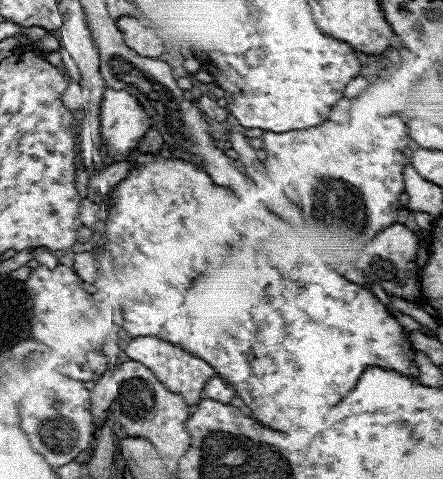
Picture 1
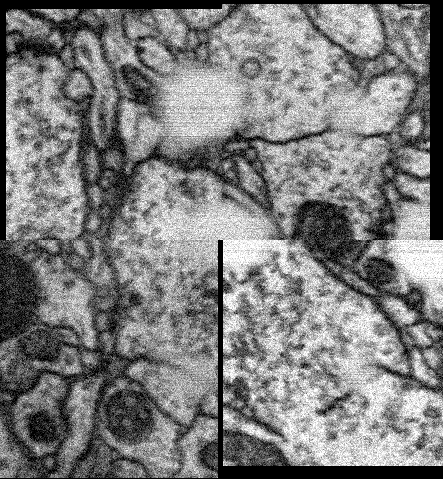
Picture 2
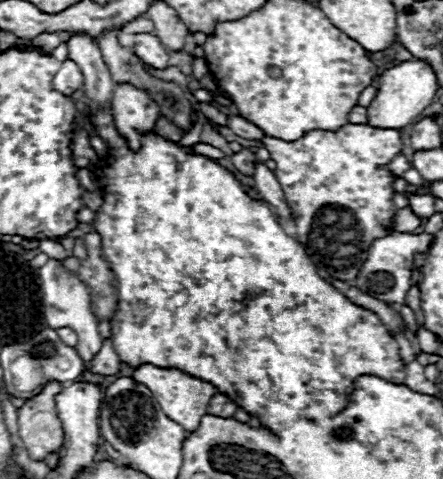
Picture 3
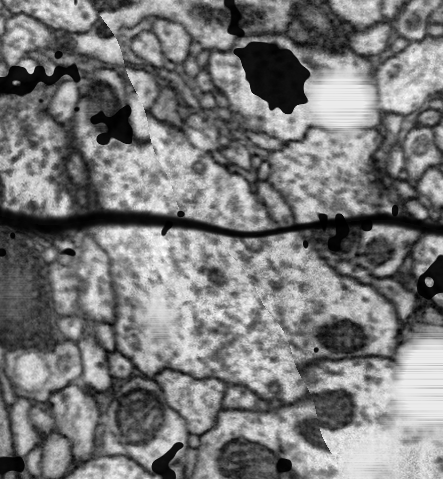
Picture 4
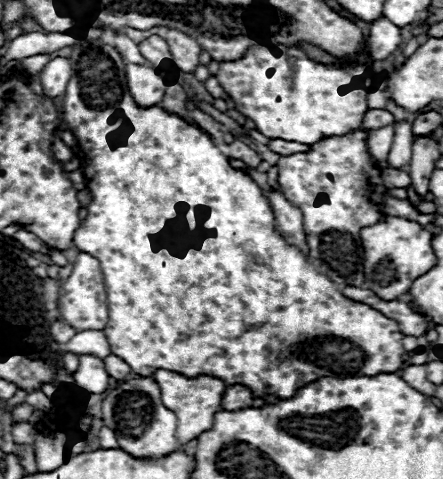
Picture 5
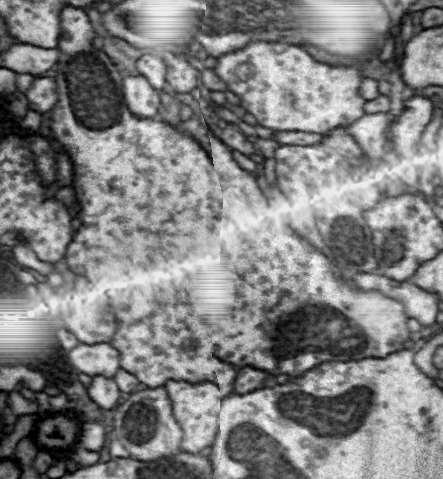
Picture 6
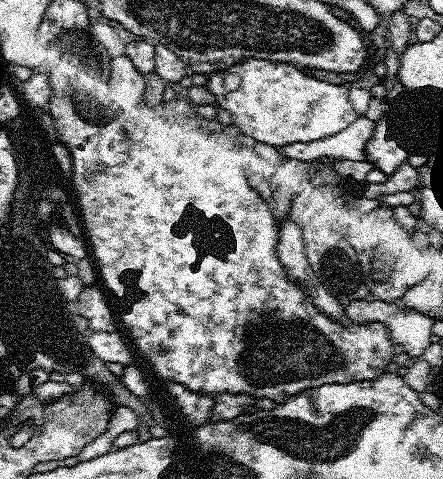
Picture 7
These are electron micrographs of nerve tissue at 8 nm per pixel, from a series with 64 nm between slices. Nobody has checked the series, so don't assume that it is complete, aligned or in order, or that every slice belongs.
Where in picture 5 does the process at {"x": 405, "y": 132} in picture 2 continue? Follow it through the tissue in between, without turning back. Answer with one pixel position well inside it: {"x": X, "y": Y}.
{"x": 426, "y": 152}

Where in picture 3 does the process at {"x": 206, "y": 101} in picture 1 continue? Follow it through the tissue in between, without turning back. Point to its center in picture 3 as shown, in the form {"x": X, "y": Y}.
{"x": 247, "y": 130}

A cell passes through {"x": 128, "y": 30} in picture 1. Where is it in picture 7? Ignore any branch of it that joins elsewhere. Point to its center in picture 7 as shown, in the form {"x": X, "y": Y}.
{"x": 143, "y": 55}

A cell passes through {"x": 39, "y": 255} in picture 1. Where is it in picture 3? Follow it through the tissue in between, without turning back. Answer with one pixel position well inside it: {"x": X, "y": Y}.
{"x": 52, "y": 247}

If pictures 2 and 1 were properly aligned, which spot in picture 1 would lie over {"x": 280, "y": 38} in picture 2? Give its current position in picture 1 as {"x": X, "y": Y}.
{"x": 283, "y": 27}

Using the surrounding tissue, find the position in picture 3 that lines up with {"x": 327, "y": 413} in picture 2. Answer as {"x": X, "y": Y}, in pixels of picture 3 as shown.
{"x": 326, "y": 427}

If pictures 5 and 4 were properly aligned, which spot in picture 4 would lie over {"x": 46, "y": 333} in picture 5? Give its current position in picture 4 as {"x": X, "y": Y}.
{"x": 53, "y": 325}

